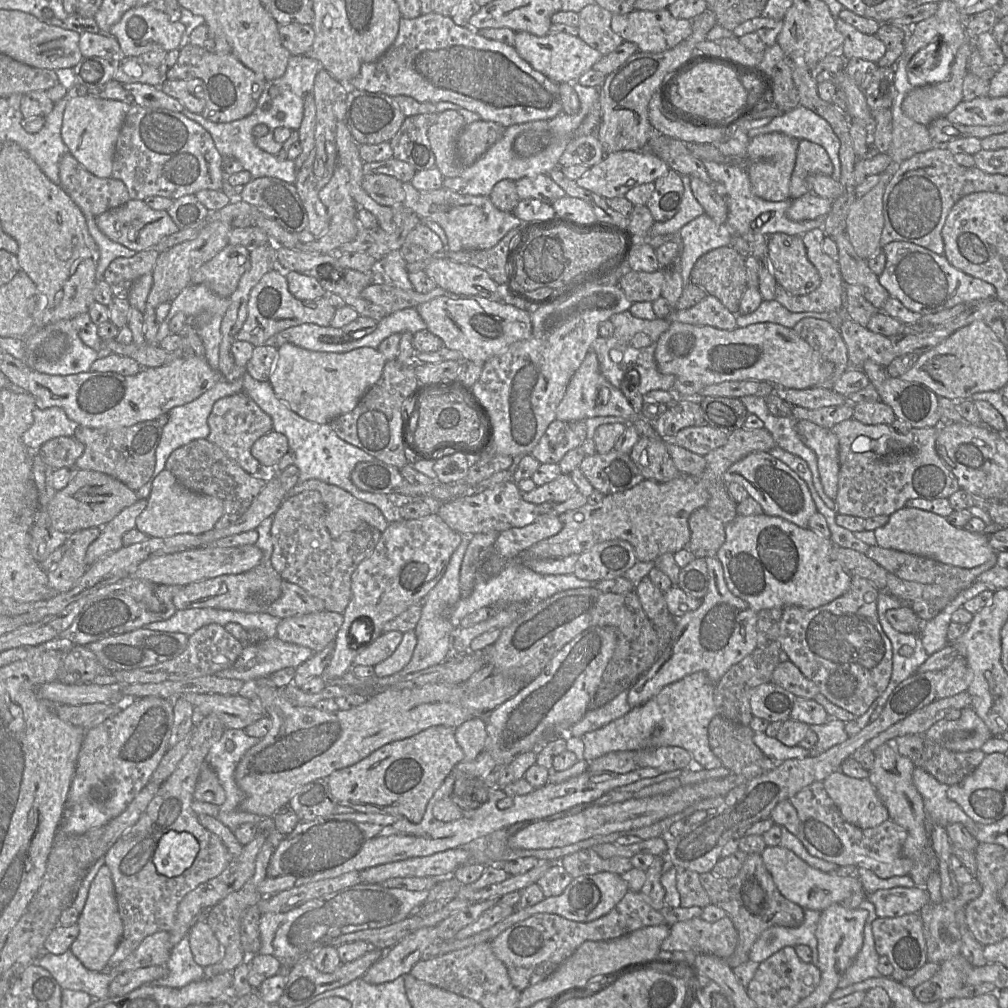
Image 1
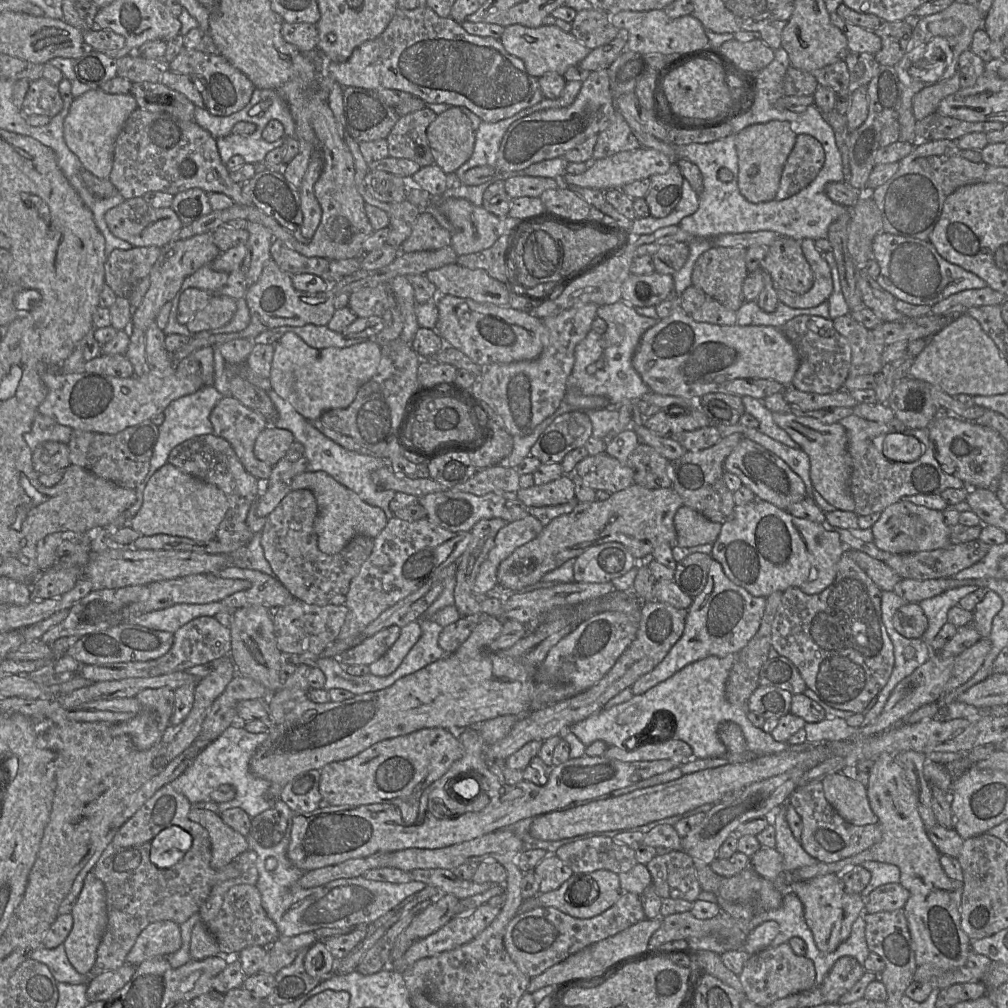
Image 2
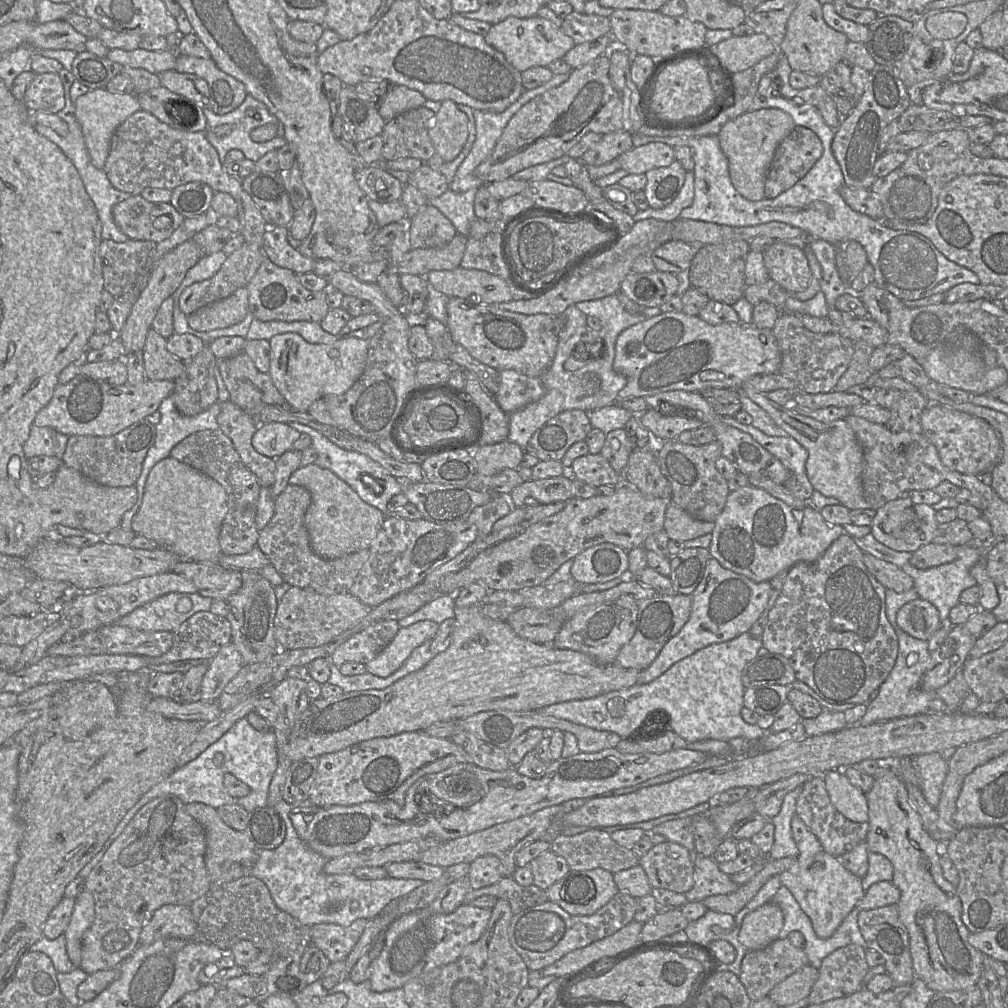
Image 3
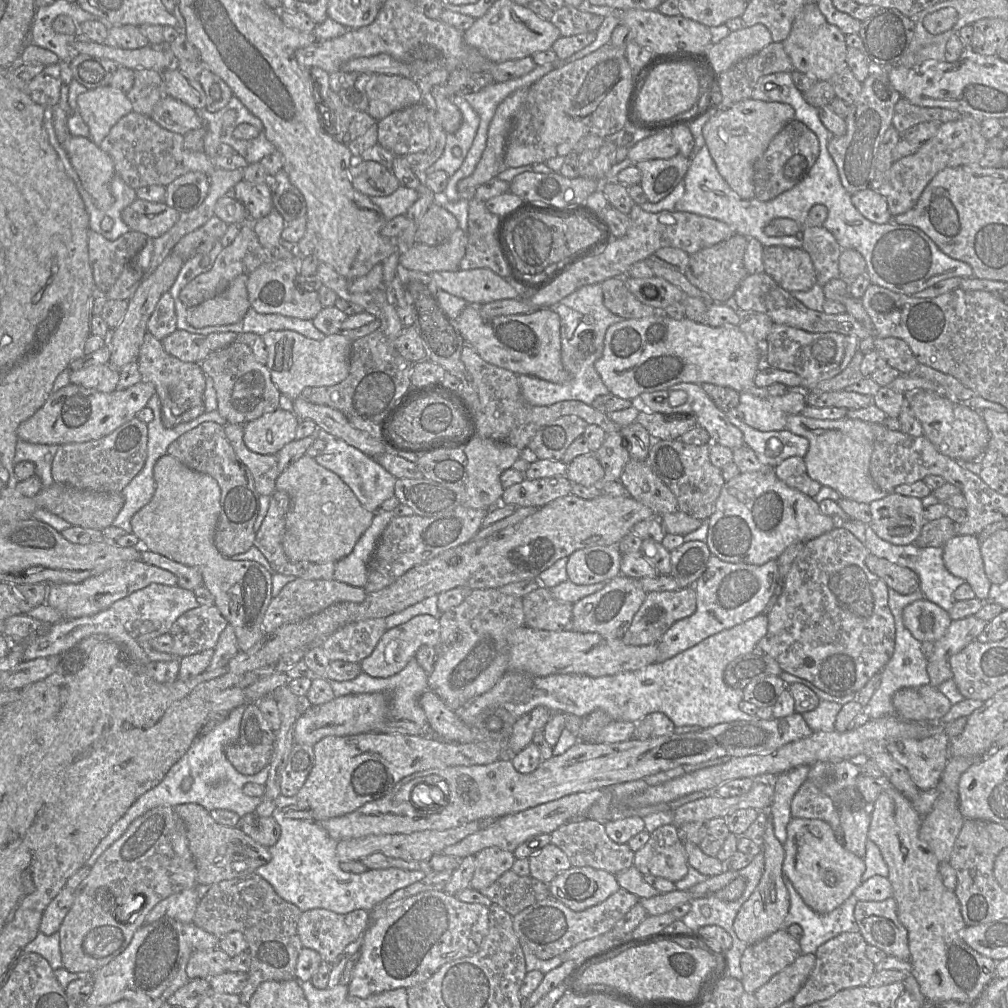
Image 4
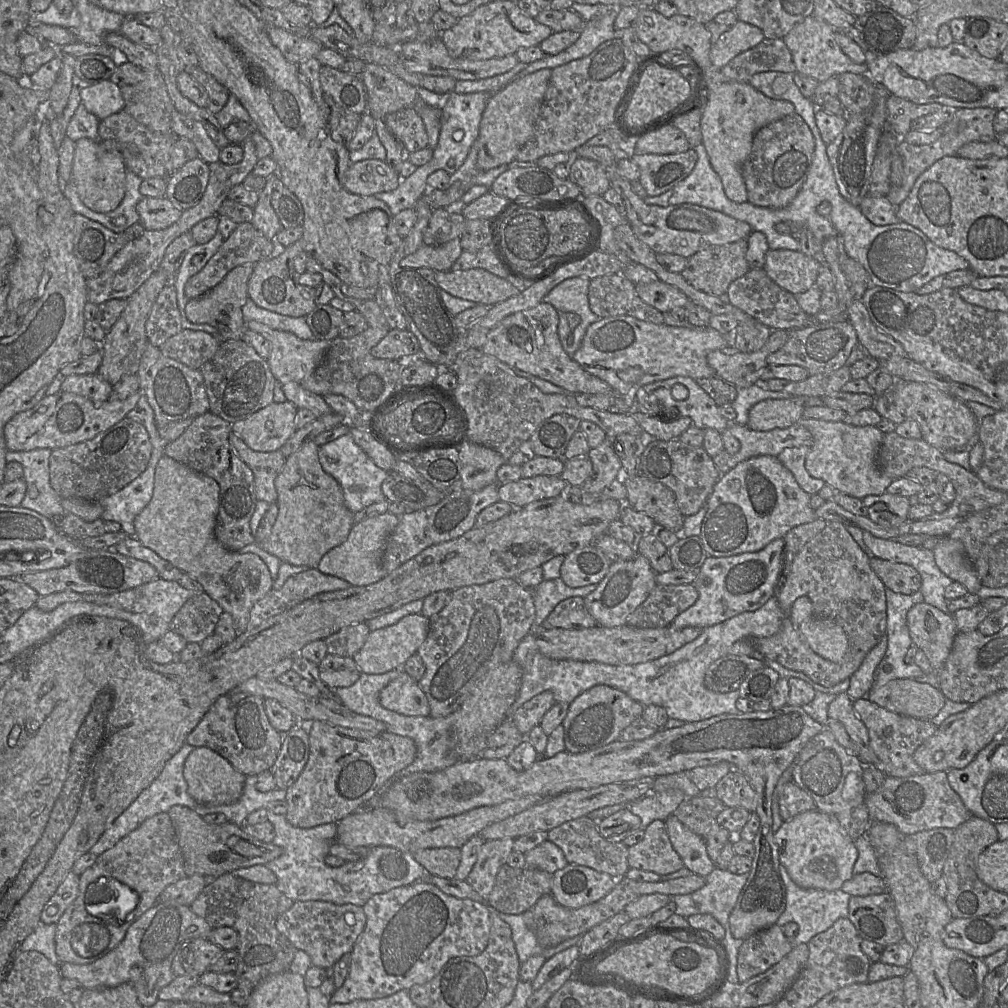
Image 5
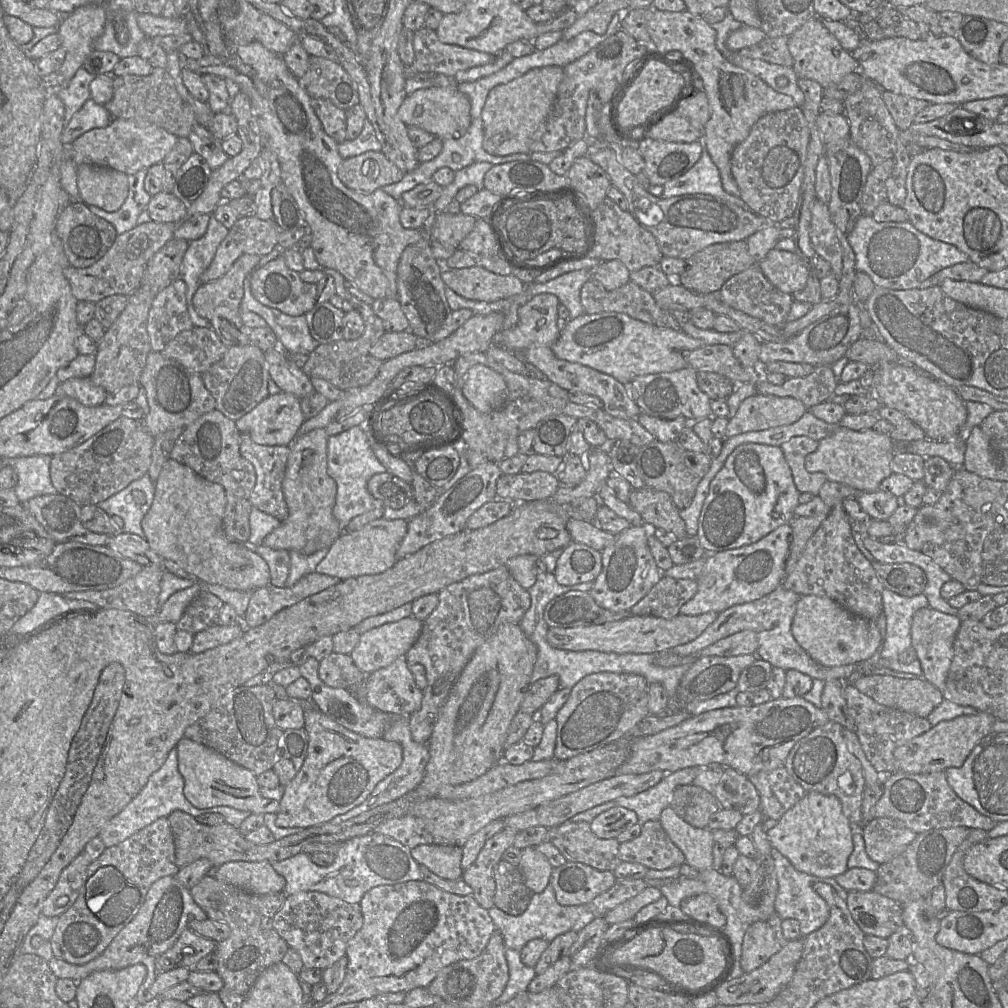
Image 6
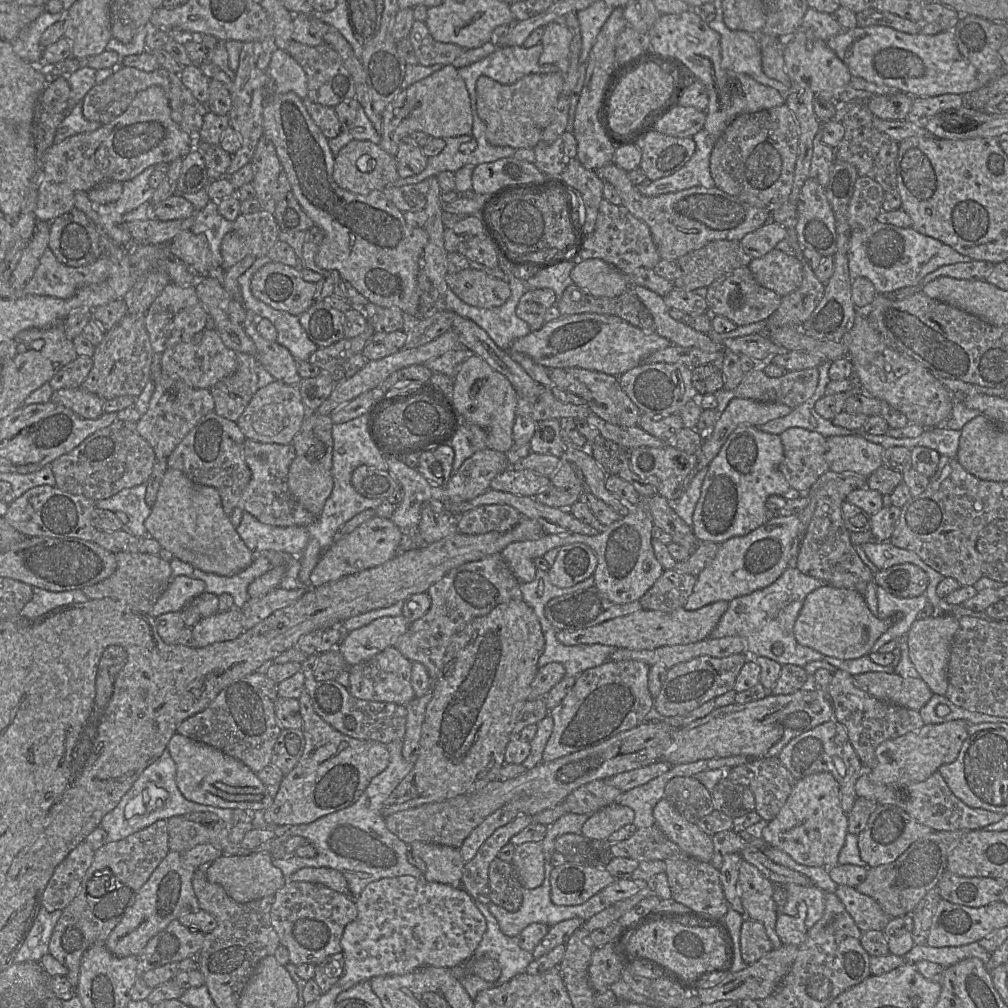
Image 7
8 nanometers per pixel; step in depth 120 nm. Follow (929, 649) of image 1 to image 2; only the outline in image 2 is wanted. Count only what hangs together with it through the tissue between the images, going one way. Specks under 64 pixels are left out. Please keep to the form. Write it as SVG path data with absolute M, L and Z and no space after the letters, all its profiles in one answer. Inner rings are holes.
M962 586L959 588L947 590L942 594L921 601L920 606L923 609L927 619L928 627L922 636L922 639L930 646L940 629L948 622L948 611L959 605L959 601L970 594L971 586Z

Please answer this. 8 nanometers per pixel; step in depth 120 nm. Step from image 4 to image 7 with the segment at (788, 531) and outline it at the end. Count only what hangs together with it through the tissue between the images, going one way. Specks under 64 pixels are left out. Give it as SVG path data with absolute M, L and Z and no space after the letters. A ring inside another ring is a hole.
M740 425L730 434L709 464L701 487L701 495L693 513L693 531L699 542L721 544L732 537L750 533L776 515L767 508L766 500L771 495L784 496L790 489L788 481L780 471L783 453L779 435L761 431L755 426Z

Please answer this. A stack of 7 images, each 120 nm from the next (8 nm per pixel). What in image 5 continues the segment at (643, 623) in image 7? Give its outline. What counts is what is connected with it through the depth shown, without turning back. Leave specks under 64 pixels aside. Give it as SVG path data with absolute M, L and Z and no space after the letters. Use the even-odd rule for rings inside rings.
M627 624L607 628L596 625L584 629L542 628L533 626L537 648L555 660L600 662L609 665L634 665L668 655L694 641L703 629L697 627L638 628Z

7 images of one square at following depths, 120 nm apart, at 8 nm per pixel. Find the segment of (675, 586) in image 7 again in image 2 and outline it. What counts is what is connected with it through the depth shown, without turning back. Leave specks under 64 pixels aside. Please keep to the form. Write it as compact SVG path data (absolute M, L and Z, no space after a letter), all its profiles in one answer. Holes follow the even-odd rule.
M660 601L643 602L634 640L601 680L573 697L521 715L507 736L494 744L486 745L485 758L506 760L526 743L533 740L544 741L552 736L561 735L575 723L602 710L610 699L624 689L631 688L640 677L653 670L665 658L684 632L687 613L686 609L678 609Z

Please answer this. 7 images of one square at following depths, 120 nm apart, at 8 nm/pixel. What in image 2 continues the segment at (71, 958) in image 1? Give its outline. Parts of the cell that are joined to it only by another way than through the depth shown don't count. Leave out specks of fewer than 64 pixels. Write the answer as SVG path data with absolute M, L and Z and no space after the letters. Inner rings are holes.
M64 944L55 948L46 948L41 945L31 953L30 958L46 964L57 982L88 984L89 976L75 970L68 960Z

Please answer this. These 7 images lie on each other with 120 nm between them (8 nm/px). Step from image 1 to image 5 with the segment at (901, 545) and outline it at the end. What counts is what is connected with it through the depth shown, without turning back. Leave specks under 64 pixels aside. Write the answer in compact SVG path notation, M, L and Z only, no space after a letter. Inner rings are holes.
M888 492L868 495L861 499L868 508L868 518L884 527L899 526L909 520L908 512L913 500Z

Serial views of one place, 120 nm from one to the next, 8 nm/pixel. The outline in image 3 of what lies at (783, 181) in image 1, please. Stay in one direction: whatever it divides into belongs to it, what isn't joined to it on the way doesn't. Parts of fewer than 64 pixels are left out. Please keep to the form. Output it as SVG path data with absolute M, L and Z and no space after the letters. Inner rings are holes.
M778 108L747 111L728 121L717 137L728 159L729 175L734 188L750 201L765 199L765 181L775 151L782 140L795 128L793 118Z

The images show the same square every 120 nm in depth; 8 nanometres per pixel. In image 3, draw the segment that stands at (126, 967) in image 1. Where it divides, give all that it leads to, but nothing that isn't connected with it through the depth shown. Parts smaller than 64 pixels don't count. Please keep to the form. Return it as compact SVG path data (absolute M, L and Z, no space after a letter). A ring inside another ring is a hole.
M165 904L156 909L142 927L140 944L151 944L159 939L193 938L197 923L192 917L190 906Z

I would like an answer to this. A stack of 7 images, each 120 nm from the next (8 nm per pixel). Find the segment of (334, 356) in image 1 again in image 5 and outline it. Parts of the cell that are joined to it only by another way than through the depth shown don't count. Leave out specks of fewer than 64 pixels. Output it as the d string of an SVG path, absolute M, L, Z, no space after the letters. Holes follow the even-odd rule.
M254 320L247 322L246 327L271 343L268 364L279 384L300 383L321 364L331 345L329 340L303 340Z

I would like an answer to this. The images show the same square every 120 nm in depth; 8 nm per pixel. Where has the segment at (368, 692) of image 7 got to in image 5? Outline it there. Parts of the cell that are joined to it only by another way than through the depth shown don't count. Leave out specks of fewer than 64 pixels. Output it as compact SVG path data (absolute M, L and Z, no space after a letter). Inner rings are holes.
M402 669L398 676L380 691L379 702L384 708L406 716L429 716L430 713L425 693L420 688L418 682Z

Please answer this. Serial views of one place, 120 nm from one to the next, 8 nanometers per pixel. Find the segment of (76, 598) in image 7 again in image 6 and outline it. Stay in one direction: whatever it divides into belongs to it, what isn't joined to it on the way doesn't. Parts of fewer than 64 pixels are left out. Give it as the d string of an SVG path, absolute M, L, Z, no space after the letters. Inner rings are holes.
M40 592L36 604L11 627L9 633L26 635L54 617L73 610L96 610L96 604L68 599L61 594Z

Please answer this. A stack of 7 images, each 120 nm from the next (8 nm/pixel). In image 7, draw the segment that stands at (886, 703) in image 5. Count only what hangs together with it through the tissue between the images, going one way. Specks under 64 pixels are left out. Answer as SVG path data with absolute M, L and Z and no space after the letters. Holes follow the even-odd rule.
M867 672L853 676L854 685L883 702L919 711L933 693L921 679L903 678L885 672Z

